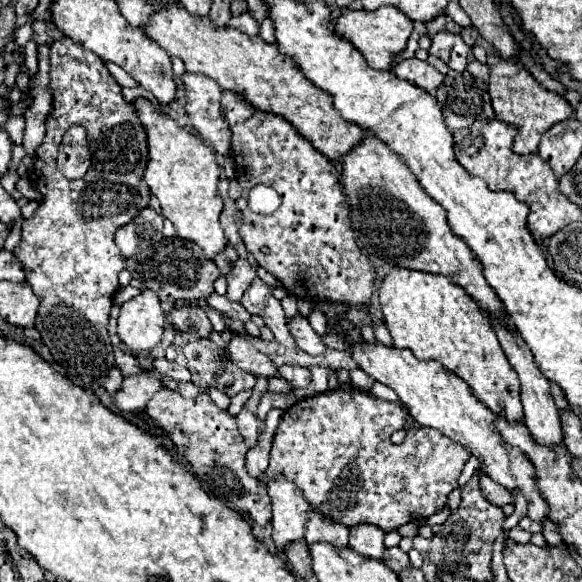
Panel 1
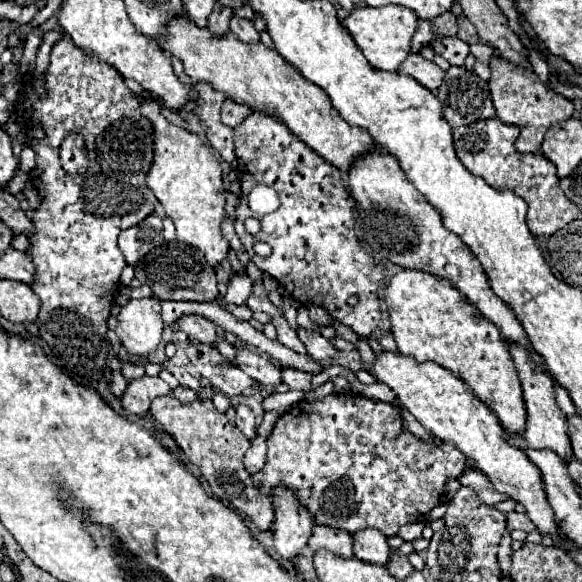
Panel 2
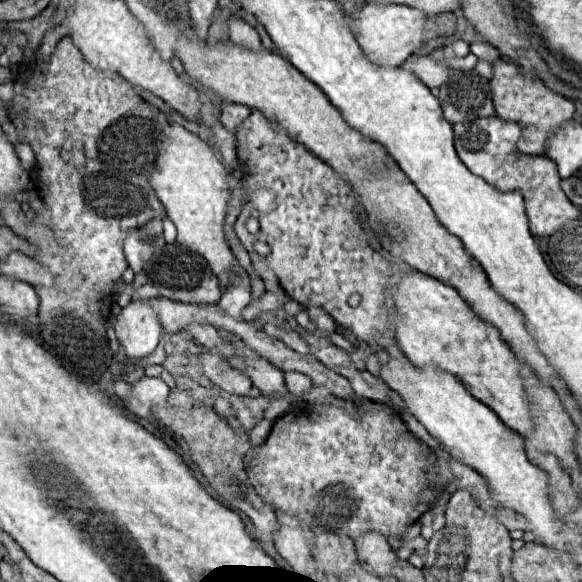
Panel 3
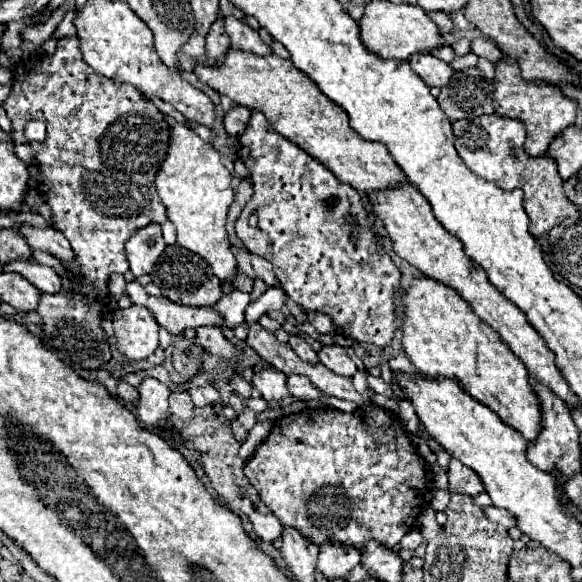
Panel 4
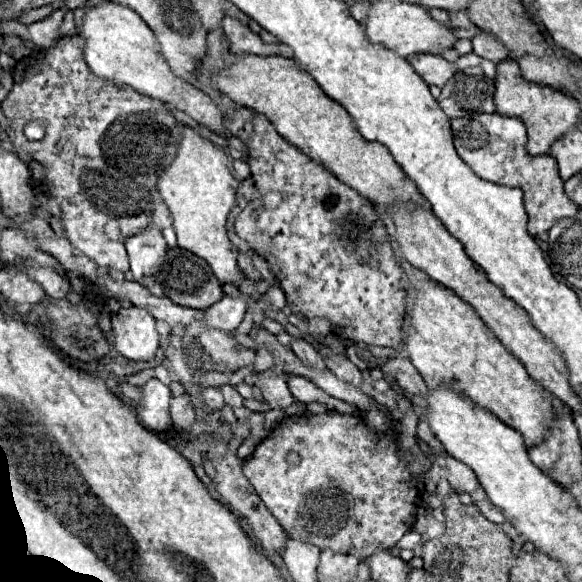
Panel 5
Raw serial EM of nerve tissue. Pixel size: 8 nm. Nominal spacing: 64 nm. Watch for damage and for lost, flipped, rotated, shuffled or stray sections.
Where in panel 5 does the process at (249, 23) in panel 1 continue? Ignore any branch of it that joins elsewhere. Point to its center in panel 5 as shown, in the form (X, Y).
(242, 42)

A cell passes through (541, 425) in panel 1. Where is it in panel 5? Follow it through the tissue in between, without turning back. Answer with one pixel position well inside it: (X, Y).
(562, 459)

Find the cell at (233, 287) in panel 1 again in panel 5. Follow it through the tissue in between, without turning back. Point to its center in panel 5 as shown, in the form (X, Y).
(226, 315)

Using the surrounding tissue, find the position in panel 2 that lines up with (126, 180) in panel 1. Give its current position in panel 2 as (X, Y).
(126, 180)

